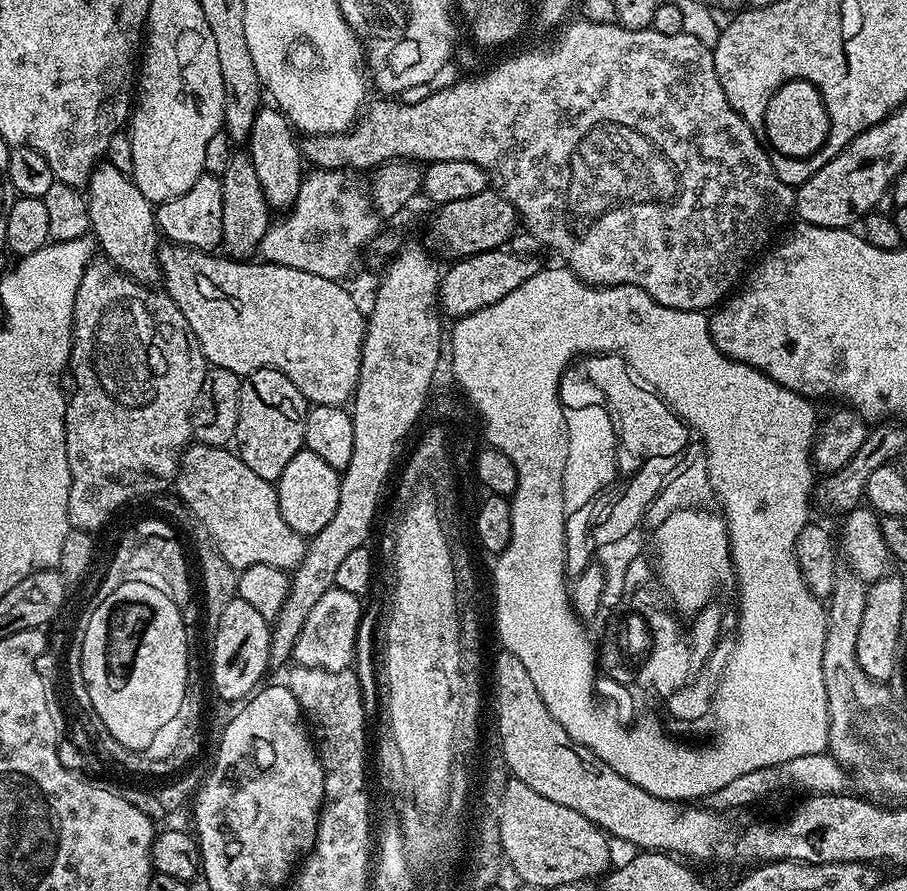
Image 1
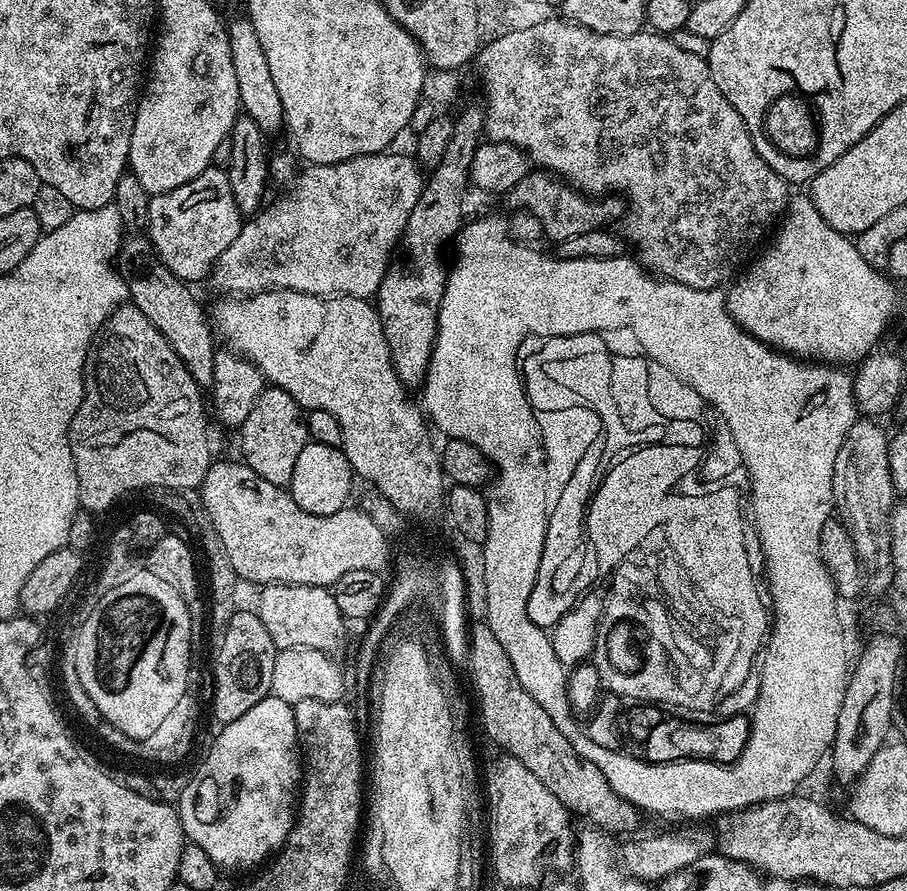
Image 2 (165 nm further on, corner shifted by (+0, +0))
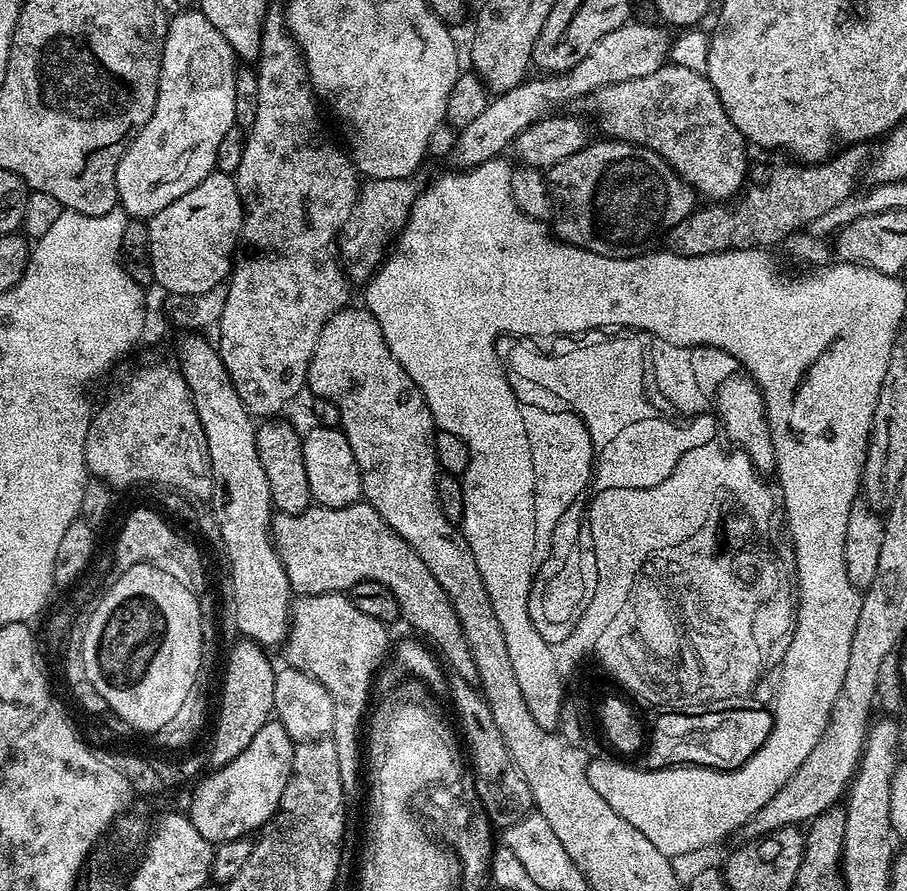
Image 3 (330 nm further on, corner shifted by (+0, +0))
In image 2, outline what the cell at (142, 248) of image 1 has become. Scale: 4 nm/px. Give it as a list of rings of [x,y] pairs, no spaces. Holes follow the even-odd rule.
[[[132,234],[121,239],[118,271],[128,287],[128,299],[131,304],[142,310],[142,314],[146,314],[150,322],[154,322],[154,330],[158,330],[158,334],[162,334],[162,338],[170,342],[174,354],[182,358],[194,382],[201,386],[211,385],[218,344],[214,339],[209,313],[196,301],[195,294],[188,289],[191,287],[174,274],[170,274],[170,270],[152,247],[152,241],[144,234]]]

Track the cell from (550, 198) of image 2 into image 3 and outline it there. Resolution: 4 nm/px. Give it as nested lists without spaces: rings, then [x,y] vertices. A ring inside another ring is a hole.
[[[600,138],[597,144],[590,142],[578,154],[570,154],[547,169],[546,179],[552,199],[550,228],[556,239],[606,258],[634,258],[653,251],[659,245],[656,243],[661,243],[662,237],[698,204],[697,193],[654,150],[624,140]]]

